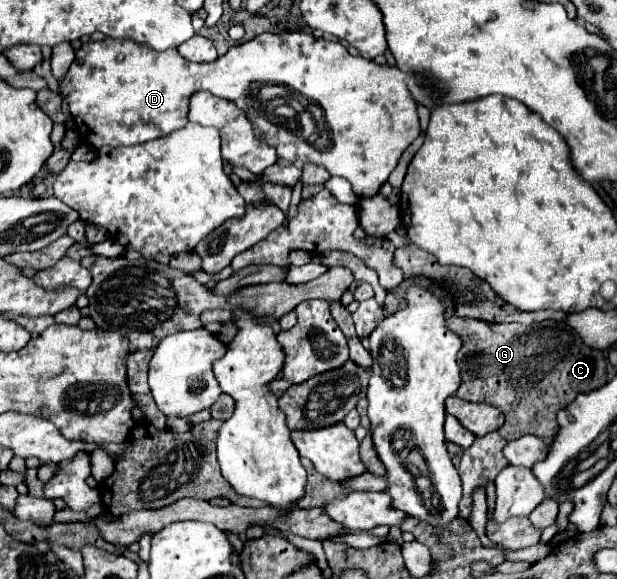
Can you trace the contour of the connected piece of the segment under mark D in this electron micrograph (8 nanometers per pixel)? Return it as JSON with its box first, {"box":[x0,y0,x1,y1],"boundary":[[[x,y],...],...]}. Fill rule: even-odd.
{"box":[59,32,421,198],"boundary":[[[283,32],[283,34],[259,34],[255,36],[253,40],[249,42],[243,42],[243,44],[237,44],[237,46],[231,46],[227,50],[227,54],[219,56],[215,62],[203,62],[203,64],[193,64],[193,62],[187,62],[183,56],[179,56],[177,50],[163,50],[163,52],[157,52],[157,50],[151,50],[151,48],[145,48],[145,46],[139,46],[131,40],[113,40],[113,38],[105,38],[101,42],[89,42],[89,44],[83,44],[81,50],[75,52],[75,60],[73,64],[69,66],[67,74],[63,76],[61,84],[59,84],[59,94],[61,98],[69,104],[69,110],[71,110],[71,116],[73,116],[73,122],[77,126],[77,132],[81,136],[81,142],[93,146],[93,148],[101,148],[101,146],[133,146],[133,144],[143,144],[143,142],[149,142],[149,140],[155,140],[155,138],[161,138],[177,128],[183,128],[189,120],[187,120],[187,112],[189,112],[189,98],[191,94],[195,94],[197,90],[207,90],[211,94],[215,94],[217,98],[225,98],[225,100],[231,100],[235,102],[245,114],[247,118],[251,120],[253,128],[255,128],[255,136],[265,140],[269,146],[275,146],[277,150],[277,156],[279,160],[287,160],[287,162],[311,162],[311,164],[317,164],[317,166],[323,166],[327,168],[327,172],[331,176],[341,176],[345,178],[351,186],[353,186],[353,192],[359,196],[359,198],[373,198],[381,184],[387,182],[389,174],[393,172],[393,168],[397,166],[401,154],[409,148],[409,144],[419,136],[421,132],[421,126],[419,126],[419,118],[417,118],[417,104],[415,100],[411,98],[411,92],[407,90],[407,84],[405,84],[405,74],[397,70],[397,66],[389,66],[389,64],[377,64],[373,60],[365,60],[361,56],[351,56],[347,52],[347,48],[343,48],[339,42],[329,42],[329,40],[323,40],[323,38],[315,38],[313,34],[309,32]]]}

